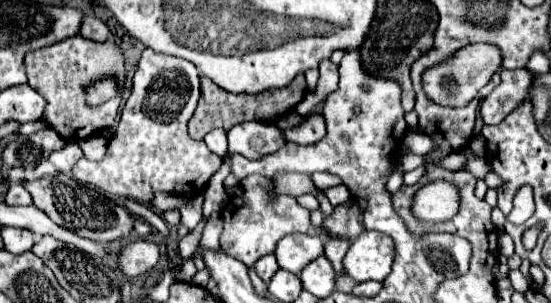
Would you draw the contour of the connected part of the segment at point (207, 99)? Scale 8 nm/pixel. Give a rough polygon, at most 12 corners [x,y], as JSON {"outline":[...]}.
{"outline":[[305,75],[261,95],[233,95],[201,77],[189,135],[241,121],[275,123],[305,95]]}

